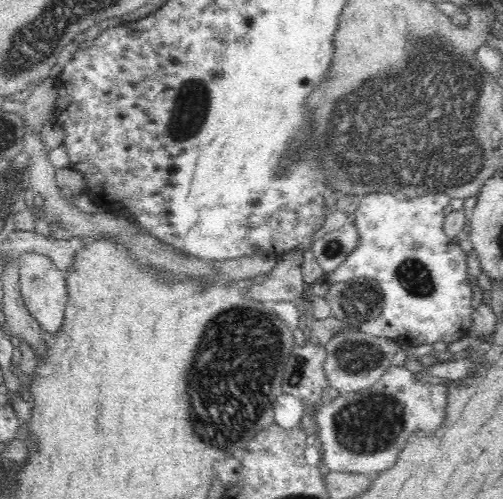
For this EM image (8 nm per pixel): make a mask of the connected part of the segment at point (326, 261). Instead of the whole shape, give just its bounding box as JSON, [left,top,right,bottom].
[311,220,359,273]

